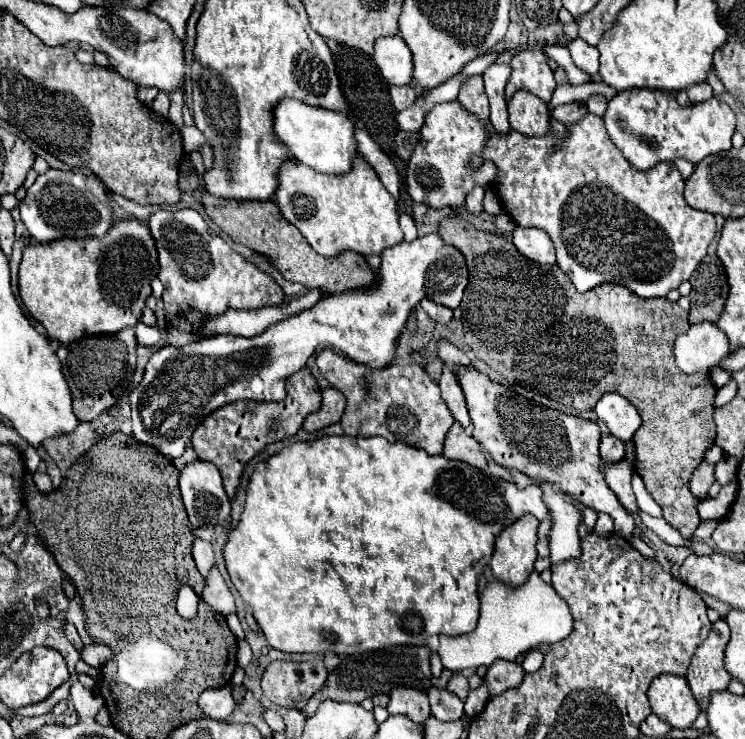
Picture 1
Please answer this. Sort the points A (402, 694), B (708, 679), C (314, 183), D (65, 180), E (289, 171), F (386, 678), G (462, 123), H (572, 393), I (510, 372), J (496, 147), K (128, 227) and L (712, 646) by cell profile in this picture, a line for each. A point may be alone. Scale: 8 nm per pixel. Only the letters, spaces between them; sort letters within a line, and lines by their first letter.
A
B L
C E
D
F
G
H I
J
K

